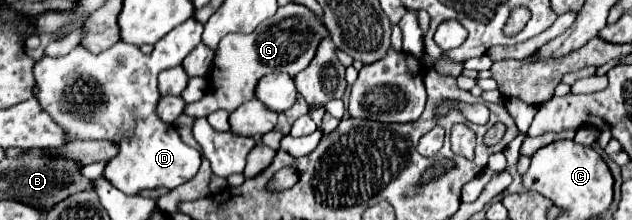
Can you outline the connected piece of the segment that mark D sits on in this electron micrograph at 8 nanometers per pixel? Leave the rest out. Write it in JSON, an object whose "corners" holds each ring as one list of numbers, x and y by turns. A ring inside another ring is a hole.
{"corners":[[190,17,186,23,178,25,174,31,164,35,156,45,150,55,144,55,138,47,126,45,118,41,114,47,94,55,86,51,84,47,72,49,64,57,48,57,44,55,40,61,34,65,34,79,36,79,36,99,40,107,54,119,58,127,62,127,68,143,72,141,88,141,88,139,106,139,114,145,118,145,118,155,112,157,106,167,104,167,104,179,110,181,116,189,120,189,126,195,140,195,144,189,156,189,156,187,166,187,174,189,188,179,192,179,200,167,200,151,188,147,174,125,162,121,156,113,160,93,158,93,158,73,164,69,170,69,174,65,180,65,184,57,200,43,204,25]]}

